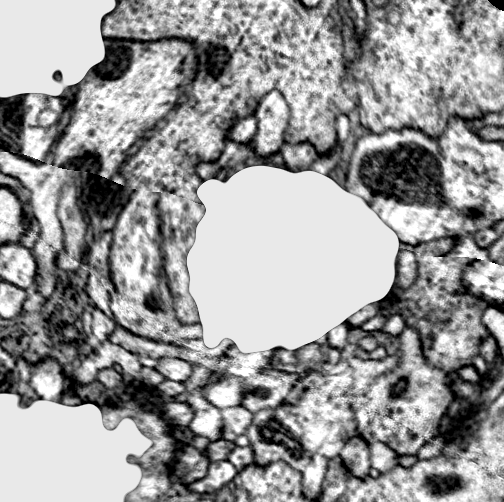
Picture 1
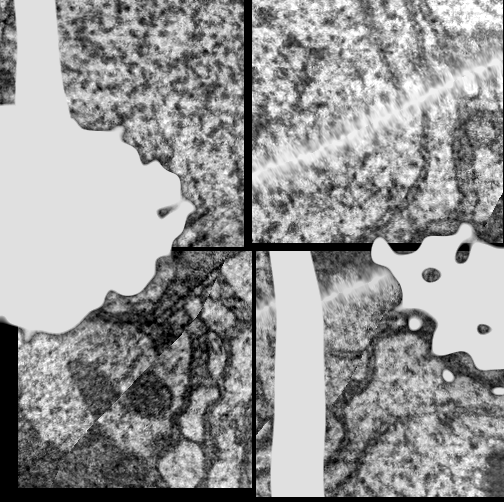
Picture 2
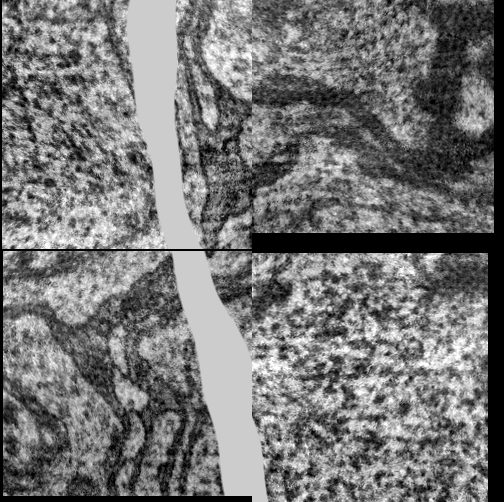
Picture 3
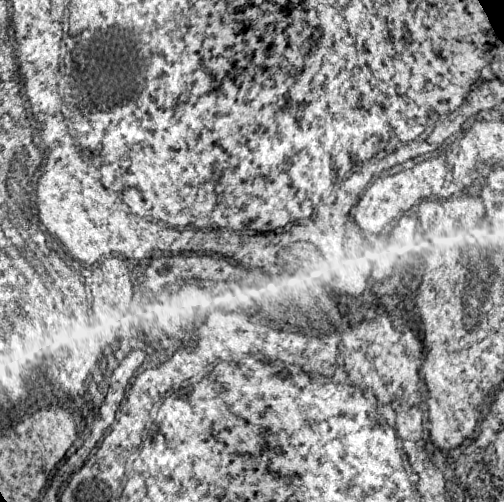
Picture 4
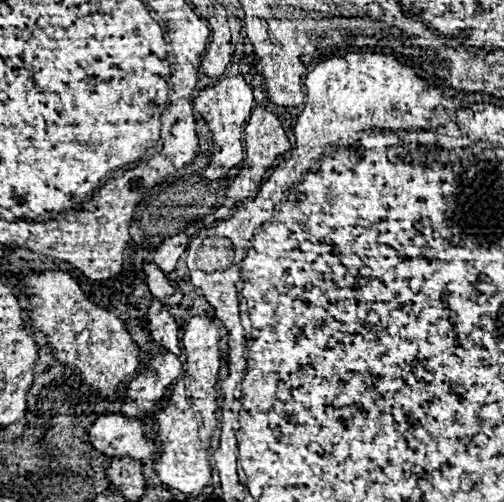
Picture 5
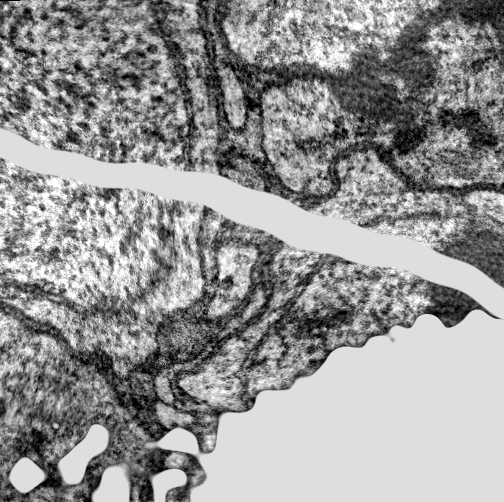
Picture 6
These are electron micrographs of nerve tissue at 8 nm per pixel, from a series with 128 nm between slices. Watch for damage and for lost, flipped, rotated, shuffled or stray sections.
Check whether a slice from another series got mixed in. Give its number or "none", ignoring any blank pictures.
1

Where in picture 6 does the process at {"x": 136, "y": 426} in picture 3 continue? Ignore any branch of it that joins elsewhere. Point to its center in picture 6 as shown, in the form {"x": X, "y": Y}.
{"x": 176, "y": 460}

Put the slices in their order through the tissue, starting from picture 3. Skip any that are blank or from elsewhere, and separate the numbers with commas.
3, 6, 2, 4, 5

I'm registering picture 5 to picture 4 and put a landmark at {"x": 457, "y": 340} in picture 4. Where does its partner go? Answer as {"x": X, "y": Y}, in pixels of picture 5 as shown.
{"x": 73, "y": 315}

